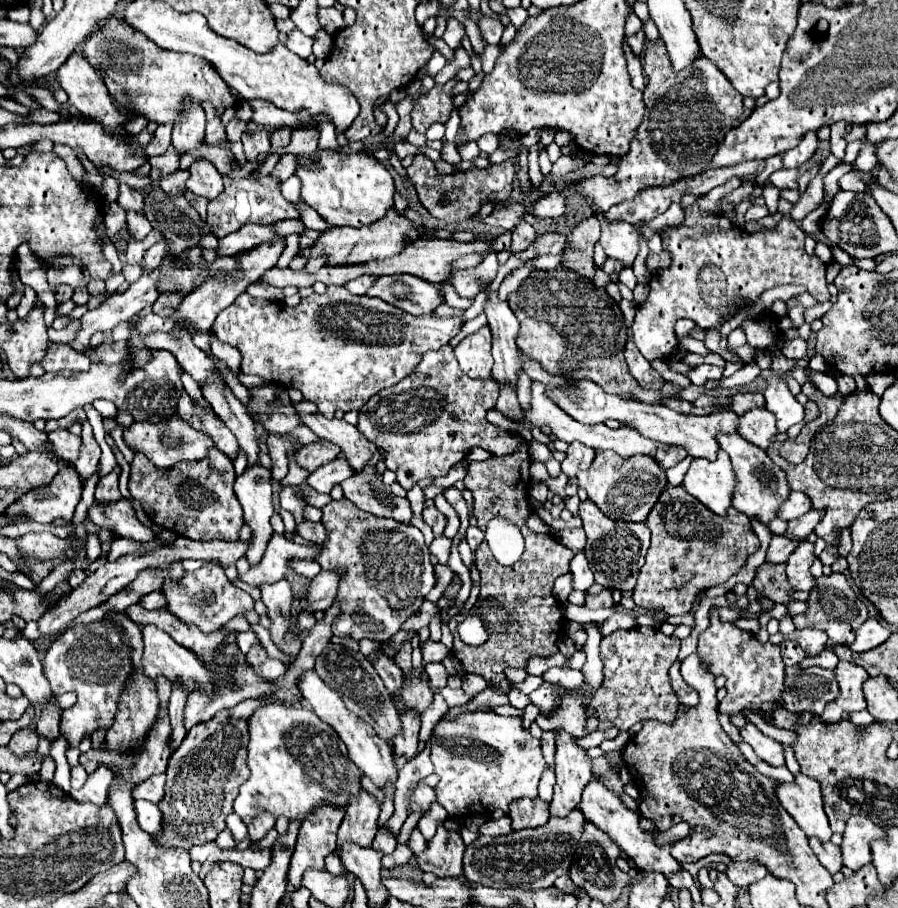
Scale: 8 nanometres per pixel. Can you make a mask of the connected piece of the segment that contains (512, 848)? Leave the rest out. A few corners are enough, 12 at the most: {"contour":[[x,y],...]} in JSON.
{"contour":[[581,810],[535,830],[481,836],[467,846],[465,878],[537,890],[569,872]]}

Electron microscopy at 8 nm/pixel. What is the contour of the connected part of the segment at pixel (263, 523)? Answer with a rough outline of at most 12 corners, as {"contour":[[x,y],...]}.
{"contour":[[247,466],[235,480],[257,564],[273,536],[271,472]]}

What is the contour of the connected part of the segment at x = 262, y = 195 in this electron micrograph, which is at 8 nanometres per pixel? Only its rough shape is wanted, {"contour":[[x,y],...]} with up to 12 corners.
{"contour":[[223,178],[207,222],[221,238],[243,224],[299,220],[281,182]]}

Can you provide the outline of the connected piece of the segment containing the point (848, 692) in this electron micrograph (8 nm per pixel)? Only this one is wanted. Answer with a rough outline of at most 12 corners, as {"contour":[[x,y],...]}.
{"contour":[[839,662],[841,694],[821,714],[829,724],[867,708],[861,666]]}

